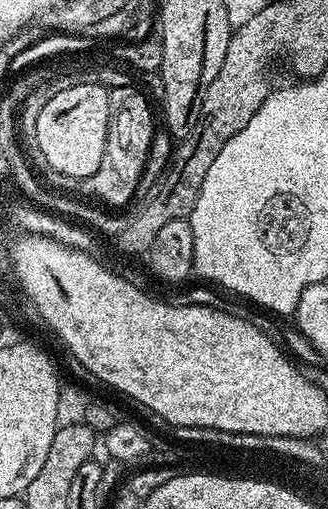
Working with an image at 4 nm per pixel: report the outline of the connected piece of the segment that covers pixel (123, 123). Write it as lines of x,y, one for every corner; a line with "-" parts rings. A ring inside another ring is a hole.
136,86
114,87
109,94
109,129
105,153
99,170
86,180
76,181
76,195
81,198
94,196
113,208
121,208
133,195
138,195
141,187
141,175
147,162
149,147
153,141
153,108
149,100

